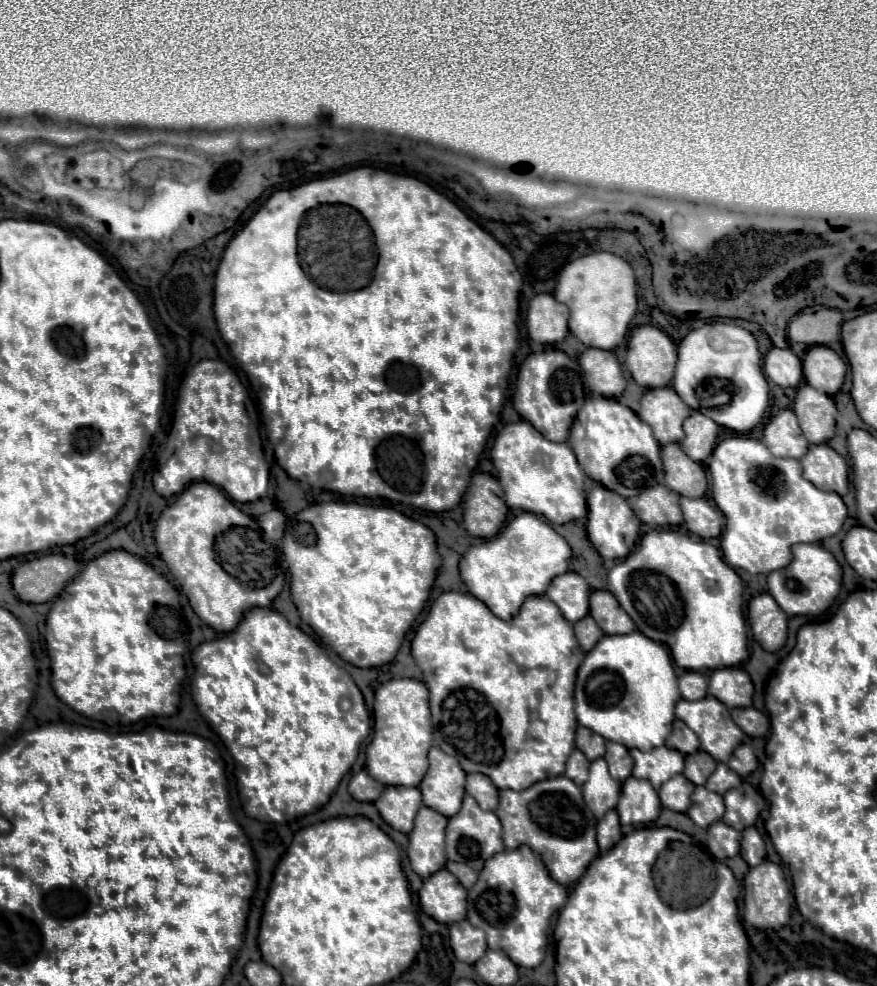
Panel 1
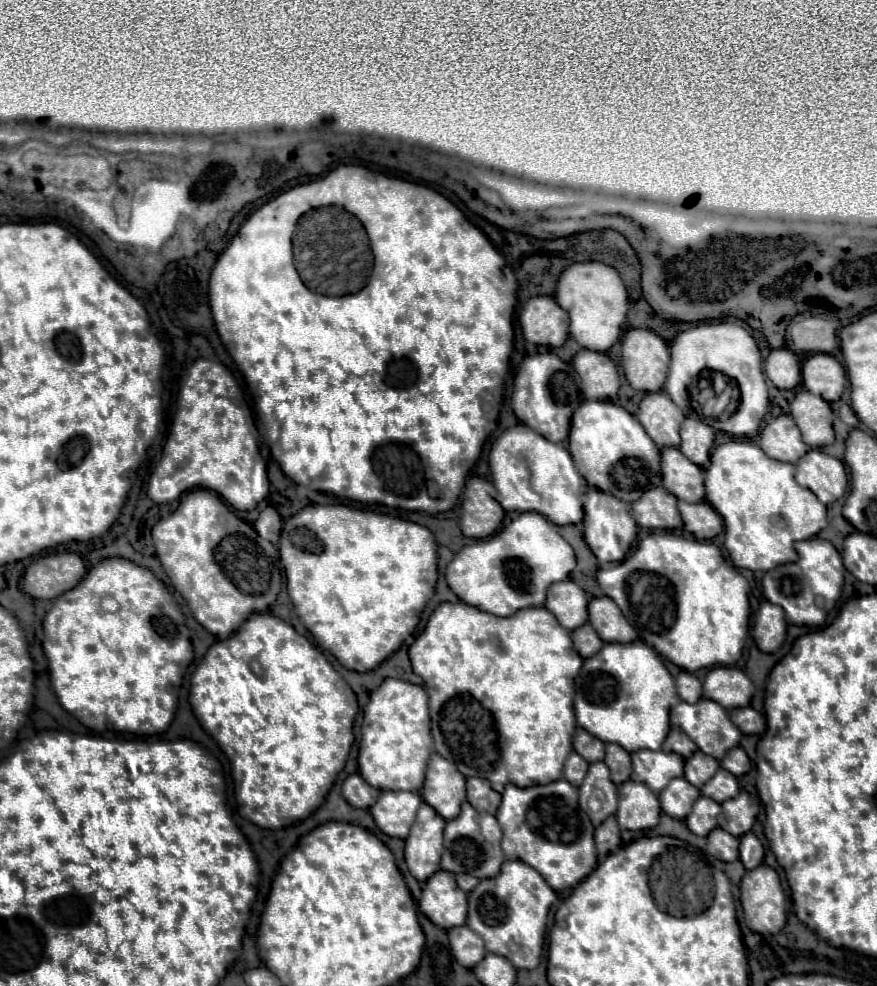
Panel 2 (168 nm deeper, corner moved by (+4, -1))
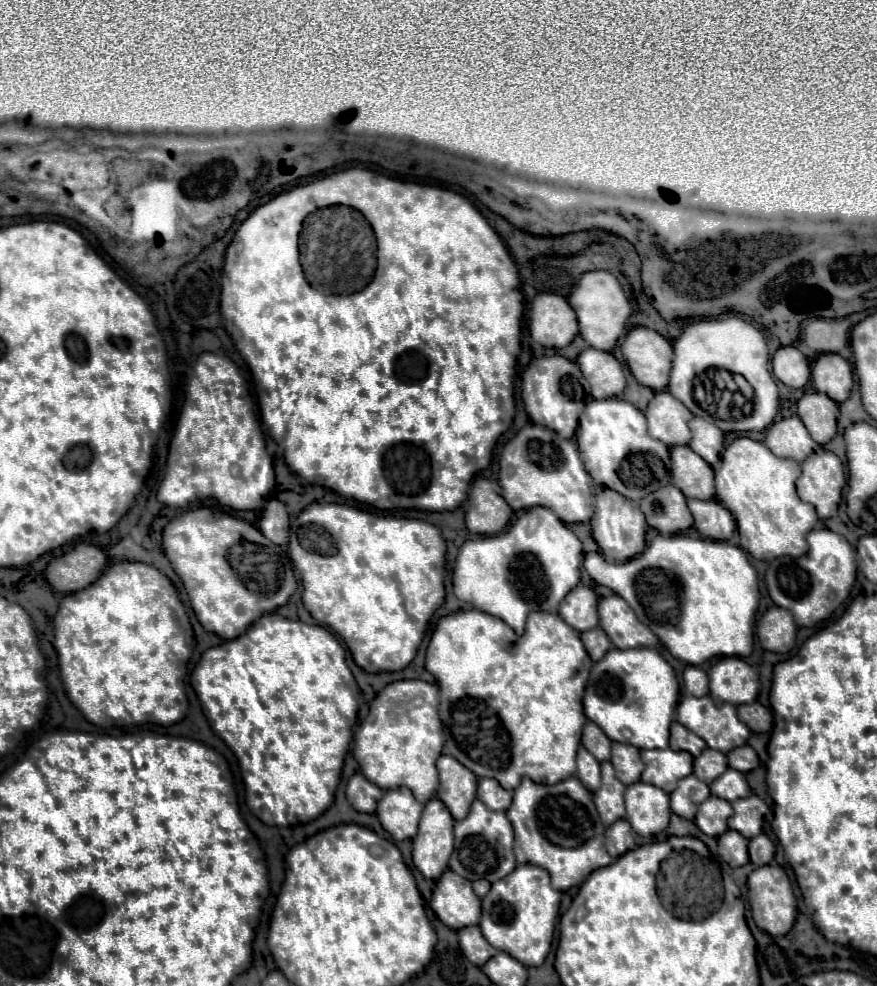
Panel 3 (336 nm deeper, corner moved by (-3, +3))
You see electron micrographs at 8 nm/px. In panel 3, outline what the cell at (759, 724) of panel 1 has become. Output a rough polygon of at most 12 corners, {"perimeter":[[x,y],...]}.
{"perimeter":[[761,703],[739,705],[737,715],[753,733],[773,727]]}

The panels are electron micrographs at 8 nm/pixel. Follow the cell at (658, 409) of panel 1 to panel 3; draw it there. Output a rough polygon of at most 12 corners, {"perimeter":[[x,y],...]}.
{"perimeter":[[669,391],[655,393],[649,435],[667,447],[691,441],[693,413]]}

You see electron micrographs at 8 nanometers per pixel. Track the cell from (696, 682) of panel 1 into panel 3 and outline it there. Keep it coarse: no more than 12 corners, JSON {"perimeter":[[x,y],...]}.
{"perimeter":[[689,665],[683,671],[685,691],[703,697],[709,693],[707,673]]}

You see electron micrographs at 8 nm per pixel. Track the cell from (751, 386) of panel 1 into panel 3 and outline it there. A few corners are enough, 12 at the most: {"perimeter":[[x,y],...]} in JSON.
{"perimeter":[[739,317],[691,323],[673,343],[669,393],[693,415],[693,379],[741,373],[753,411],[717,421],[763,431],[779,407],[765,335]]}

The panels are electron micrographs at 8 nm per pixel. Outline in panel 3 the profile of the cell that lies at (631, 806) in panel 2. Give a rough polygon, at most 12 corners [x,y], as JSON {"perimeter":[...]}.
{"perimeter":[[637,781],[625,791],[627,821],[639,835],[669,825],[669,795]]}

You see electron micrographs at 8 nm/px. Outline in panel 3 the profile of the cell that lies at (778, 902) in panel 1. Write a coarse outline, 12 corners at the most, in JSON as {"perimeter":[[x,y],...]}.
{"perimeter":[[775,863],[749,875],[757,927],[773,937],[795,921],[795,895]]}

